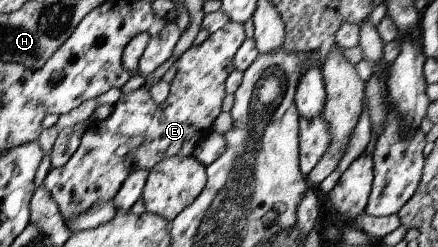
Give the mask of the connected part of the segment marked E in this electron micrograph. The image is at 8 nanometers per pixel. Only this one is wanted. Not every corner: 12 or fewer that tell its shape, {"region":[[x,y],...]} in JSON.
{"region":[[243,24],[181,54],[139,87],[43,185],[63,222],[135,171],[189,157],[222,111]]}

